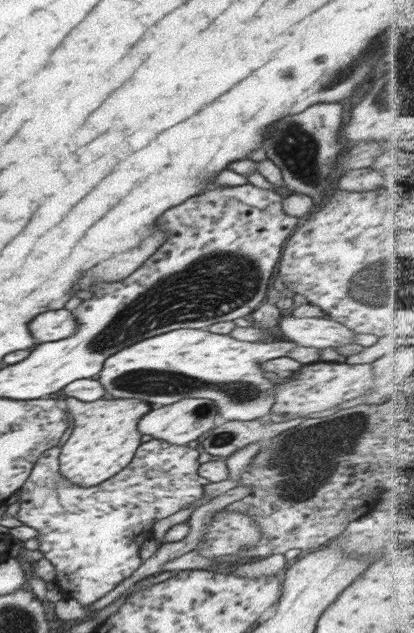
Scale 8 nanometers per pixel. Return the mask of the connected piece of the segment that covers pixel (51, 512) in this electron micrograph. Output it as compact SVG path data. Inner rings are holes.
M154 438L142 442L124 471L92 487L82 487L66 479L58 469L58 453L60 445L51 447L36 460L27 482L20 489L22 494L16 518L38 532L37 549L55 567L55 585L64 598L77 599L83 606L89 606L141 566L140 547L144 541L153 539L156 522L196 503L205 493L204 486L209 481L198 473L200 452L192 445L179 446Z

